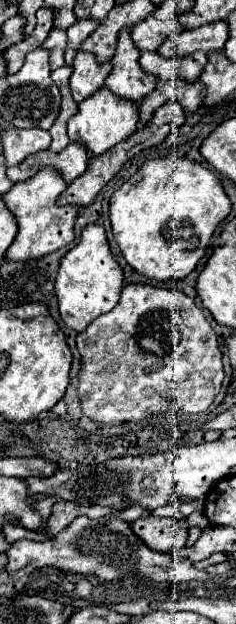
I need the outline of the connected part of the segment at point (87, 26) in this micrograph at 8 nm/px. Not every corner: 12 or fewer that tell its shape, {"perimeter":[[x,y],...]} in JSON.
{"perimeter":[[81,18],[67,28],[65,64],[71,66],[81,42],[99,26]]}

